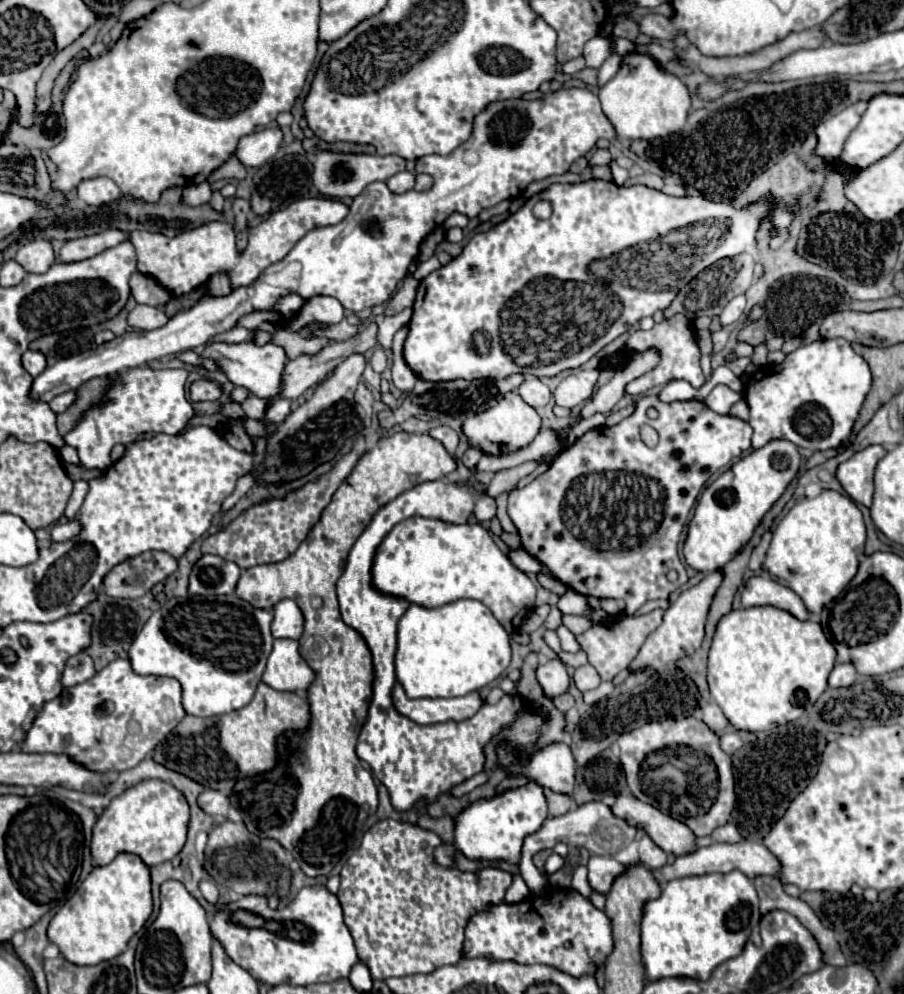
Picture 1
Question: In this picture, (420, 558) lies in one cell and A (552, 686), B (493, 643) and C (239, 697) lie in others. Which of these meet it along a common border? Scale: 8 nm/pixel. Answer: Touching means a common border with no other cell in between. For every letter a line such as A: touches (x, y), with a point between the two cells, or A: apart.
A: apart
B: touches (473, 599)
C: apart

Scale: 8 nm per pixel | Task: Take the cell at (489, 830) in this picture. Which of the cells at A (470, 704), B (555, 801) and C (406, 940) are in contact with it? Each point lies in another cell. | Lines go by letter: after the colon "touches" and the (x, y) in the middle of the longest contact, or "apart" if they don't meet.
A: apart
B: touches (547, 802)
C: touches (434, 860)

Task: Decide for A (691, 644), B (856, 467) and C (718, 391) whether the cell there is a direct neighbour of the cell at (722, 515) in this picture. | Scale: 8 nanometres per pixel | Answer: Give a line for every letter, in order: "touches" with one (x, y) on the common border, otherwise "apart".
A: touches (713, 570)
B: apart
C: apart

